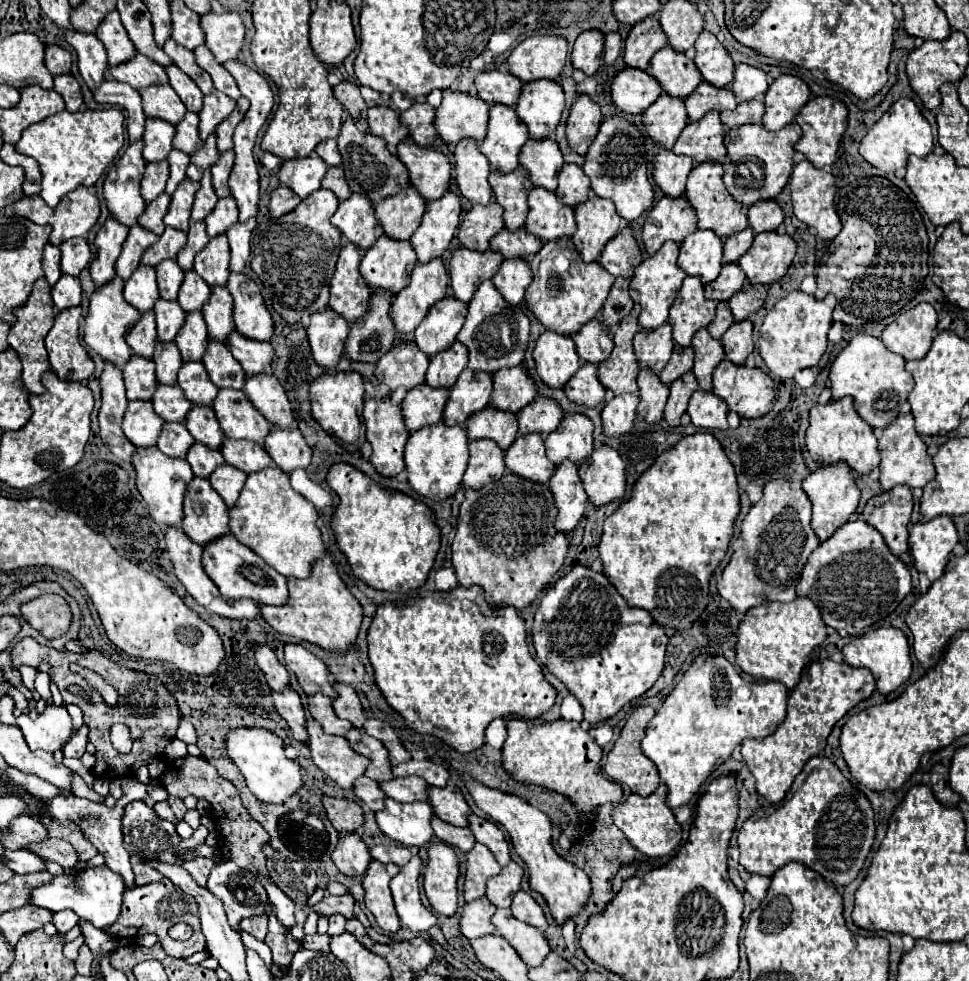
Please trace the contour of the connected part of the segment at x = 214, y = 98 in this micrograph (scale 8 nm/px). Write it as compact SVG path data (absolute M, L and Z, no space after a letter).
M220 91L204 95L204 107L198 113L200 115L200 125L198 125L200 137L206 139L210 133L214 133L216 125L222 119L226 119L234 107L236 107L236 101Z

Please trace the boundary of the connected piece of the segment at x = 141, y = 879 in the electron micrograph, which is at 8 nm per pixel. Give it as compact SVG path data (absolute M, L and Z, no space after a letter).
M136 857L132 859L132 869L134 869L134 883L136 885L148 885L148 883L156 883L156 881L160 881L162 877L160 877L160 873L156 873L152 867L148 867L146 863L142 863L142 861L138 861Z

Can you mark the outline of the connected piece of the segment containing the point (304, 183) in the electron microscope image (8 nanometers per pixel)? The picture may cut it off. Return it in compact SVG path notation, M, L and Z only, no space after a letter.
M310 155L306 159L284 161L284 165L278 171L278 177L282 185L290 187L300 199L304 199L312 191L320 189L320 181L326 171L328 165L318 155Z

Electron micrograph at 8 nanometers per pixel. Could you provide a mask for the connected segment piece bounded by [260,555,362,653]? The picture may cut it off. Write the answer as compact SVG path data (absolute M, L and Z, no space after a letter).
M324 555L322 561L316 561L316 565L312 565L312 573L308 575L308 579L288 577L286 583L288 583L288 601L284 605L280 607L260 605L260 615L270 627L284 635L292 635L310 641L322 649L338 653L342 653L356 641L362 623L362 607L340 579L328 555Z

